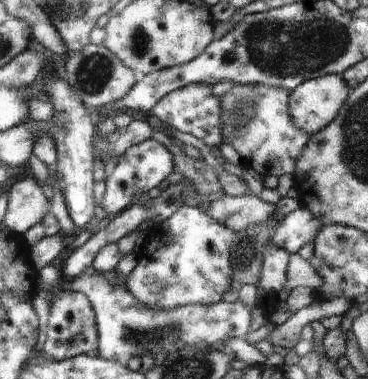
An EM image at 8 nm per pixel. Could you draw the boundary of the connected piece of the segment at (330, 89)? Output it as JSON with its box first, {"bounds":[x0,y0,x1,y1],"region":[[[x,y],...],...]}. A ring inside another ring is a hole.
{"bounds":[288,74,351,136],"region":[[[327,74],[320,78],[305,80],[288,95],[288,113],[292,124],[308,136],[321,131],[337,117],[350,91],[351,88],[339,74]]]}

